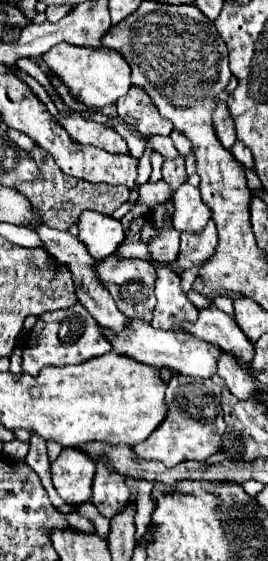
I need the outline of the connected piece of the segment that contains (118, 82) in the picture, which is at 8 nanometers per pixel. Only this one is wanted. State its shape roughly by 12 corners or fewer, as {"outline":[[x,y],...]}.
{"outline":[[69,43],[45,65],[87,107],[127,95],[131,71],[111,49]]}

